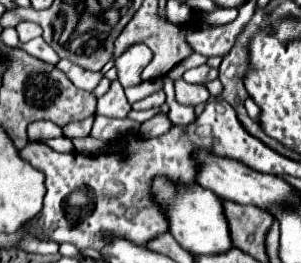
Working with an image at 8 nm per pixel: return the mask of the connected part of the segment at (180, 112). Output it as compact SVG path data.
M168 76L163 78L163 90L166 93L166 103L169 106L168 119L170 119L172 127L194 123L196 121L194 107L186 107L186 105L176 103L174 82Z

